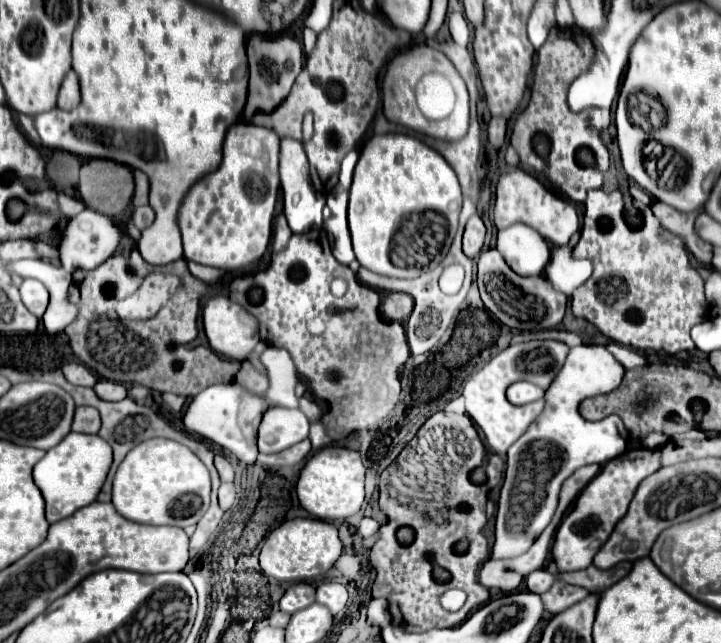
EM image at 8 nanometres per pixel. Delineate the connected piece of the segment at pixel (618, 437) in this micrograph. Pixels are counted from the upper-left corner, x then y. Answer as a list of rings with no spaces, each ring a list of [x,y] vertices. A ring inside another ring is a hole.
[[[578,345],[570,349],[566,363],[546,391],[544,411],[508,449],[506,477],[496,515],[496,541],[492,547],[494,559],[506,559],[510,557],[510,551],[530,549],[556,511],[560,485],[576,469],[584,467],[586,463],[606,463],[626,452],[628,433],[619,433],[618,429],[625,429],[625,426],[616,414],[592,423],[580,417],[580,399],[570,399],[570,393],[584,393],[584,399],[610,393],[620,385],[622,375],[624,367],[620,367],[606,347]]]

